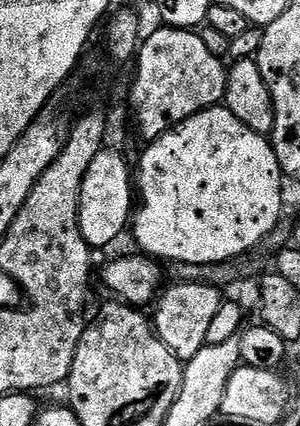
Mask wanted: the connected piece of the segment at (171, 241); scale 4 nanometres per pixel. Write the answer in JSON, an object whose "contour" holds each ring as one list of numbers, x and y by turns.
{"contour":[[225,106,206,108,203,112,198,112,196,116,190,116,185,122,181,122,177,127,170,128,161,138,150,141,146,145,143,157,139,160,139,172,137,168,137,196,143,199,143,205,138,205,133,216,133,228,135,224,135,240,140,244,142,251,146,255,160,261,166,262,176,260,177,262,189,263,219,263,233,259,233,257,245,254,251,248,255,248,262,242,270,232,278,226,282,217,282,196,281,182,284,176,281,166,277,162,275,149,271,147,268,137,257,134,249,130]]}

